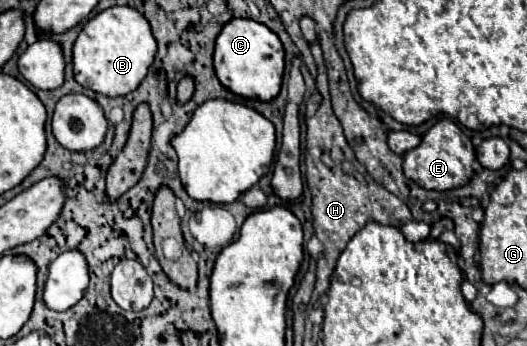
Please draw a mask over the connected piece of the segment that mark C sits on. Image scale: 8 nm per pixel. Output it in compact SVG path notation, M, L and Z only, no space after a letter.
M253 19L229 21L217 37L215 73L225 89L243 99L271 101L279 95L285 67L285 51L279 37Z

